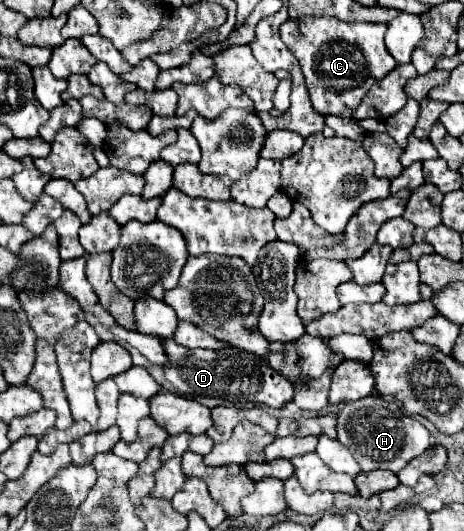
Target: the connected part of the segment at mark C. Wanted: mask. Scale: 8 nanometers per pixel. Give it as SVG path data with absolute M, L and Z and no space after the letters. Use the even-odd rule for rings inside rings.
M304 16L302 20L288 20L280 26L282 42L300 62L308 96L316 112L352 118L372 84L394 70L396 60L386 52L384 32L384 24L350 24L330 20L328 16Z

